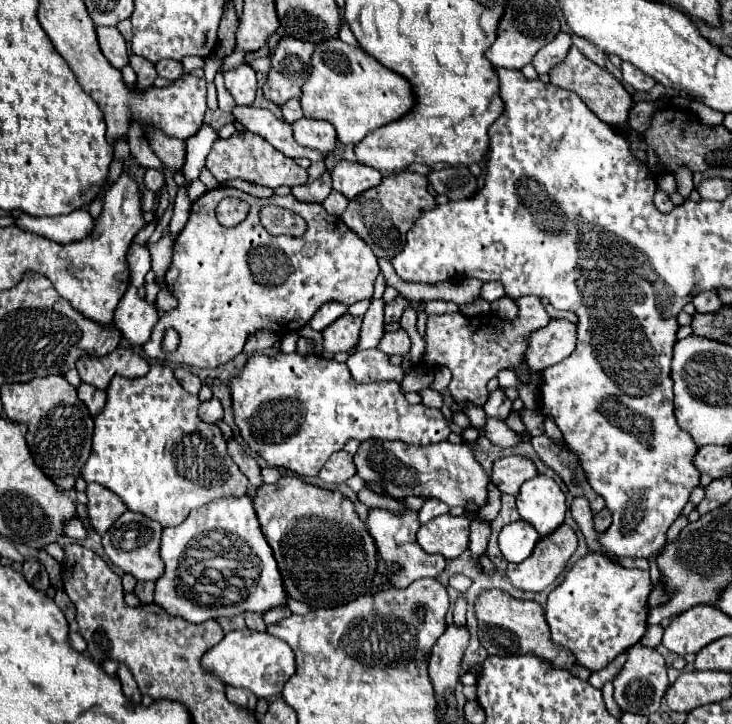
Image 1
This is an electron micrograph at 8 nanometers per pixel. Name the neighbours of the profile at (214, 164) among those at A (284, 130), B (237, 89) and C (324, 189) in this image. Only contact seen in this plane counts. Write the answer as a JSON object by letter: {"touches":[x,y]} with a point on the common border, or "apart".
{"A":{"touches":[269,143]},"B":"apart","C":{"touches":[299,185]}}

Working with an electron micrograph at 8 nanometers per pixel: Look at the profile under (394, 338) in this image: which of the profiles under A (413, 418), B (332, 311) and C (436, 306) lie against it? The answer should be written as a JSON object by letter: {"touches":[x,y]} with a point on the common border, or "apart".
{"A":"apart","B":"apart","C":"apart"}

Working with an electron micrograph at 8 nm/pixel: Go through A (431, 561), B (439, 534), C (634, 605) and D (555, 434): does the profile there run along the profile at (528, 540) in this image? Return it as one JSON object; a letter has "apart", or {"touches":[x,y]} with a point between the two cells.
{"A":"apart","B":"apart","C":"apart","D":"apart"}

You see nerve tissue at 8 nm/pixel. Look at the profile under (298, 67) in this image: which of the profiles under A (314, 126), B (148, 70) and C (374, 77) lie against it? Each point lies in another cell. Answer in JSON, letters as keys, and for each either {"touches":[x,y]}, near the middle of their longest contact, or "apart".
{"A":"apart","B":"apart","C":{"touches":[308,73]}}

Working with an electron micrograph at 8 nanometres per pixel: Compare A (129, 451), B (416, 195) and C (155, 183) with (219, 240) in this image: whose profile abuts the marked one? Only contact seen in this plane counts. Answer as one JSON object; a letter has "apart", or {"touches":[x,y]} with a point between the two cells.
{"A":{"touches":[163,361]},"B":{"touches":[358,236]},"C":"apart"}

